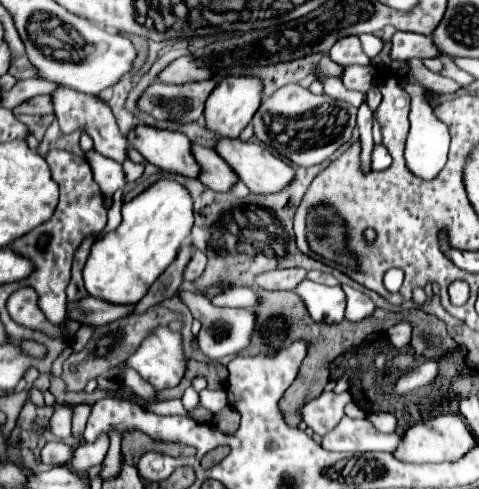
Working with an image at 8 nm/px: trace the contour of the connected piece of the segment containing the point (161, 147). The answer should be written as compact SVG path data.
M139 126L129 134L129 142L147 162L159 166L163 172L199 178L201 166L197 164L191 152L191 142L185 134Z

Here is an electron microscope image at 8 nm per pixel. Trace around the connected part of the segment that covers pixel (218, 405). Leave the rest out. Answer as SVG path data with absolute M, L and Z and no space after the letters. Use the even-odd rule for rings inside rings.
M201 390L201 406L207 408L211 414L219 414L227 406L227 392L225 390Z

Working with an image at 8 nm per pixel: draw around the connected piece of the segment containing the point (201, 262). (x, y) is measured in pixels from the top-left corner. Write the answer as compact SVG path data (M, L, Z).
M195 250L193 256L191 256L191 260L189 260L189 264L187 264L187 268L185 268L185 272L183 272L183 280L185 280L185 282L197 280L197 278L201 276L201 272L205 270L205 264L207 264L205 254Z

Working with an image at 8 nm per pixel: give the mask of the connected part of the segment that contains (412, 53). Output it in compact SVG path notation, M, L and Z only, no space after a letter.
M395 32L391 38L391 60L409 62L411 58L443 58L431 36L413 32Z

